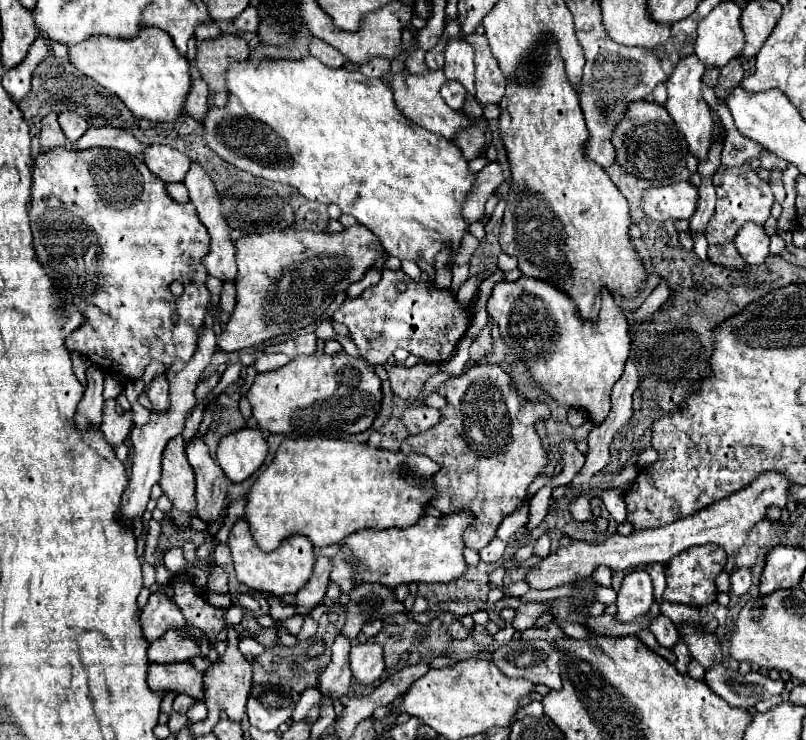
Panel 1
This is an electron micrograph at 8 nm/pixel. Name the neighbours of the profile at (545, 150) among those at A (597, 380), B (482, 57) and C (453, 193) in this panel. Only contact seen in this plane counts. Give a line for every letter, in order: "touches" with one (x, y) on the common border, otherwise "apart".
A: touches (571, 298)
B: touches (505, 92)
C: apart

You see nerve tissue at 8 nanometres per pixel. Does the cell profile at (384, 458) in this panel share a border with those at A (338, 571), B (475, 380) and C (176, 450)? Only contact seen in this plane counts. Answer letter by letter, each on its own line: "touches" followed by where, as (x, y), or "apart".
A: touches (384, 528)
B: touches (431, 475)
C: apart

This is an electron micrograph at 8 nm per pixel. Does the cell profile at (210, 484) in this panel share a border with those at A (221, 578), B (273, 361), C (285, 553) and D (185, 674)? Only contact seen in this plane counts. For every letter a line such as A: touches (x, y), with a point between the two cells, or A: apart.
A: apart
B: apart
C: apart
D: apart

